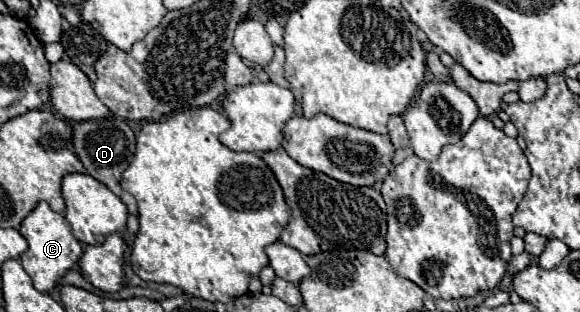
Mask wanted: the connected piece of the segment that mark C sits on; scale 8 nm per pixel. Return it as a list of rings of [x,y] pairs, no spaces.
[[[41,201],[25,219],[21,225],[21,235],[27,239],[29,249],[19,257],[21,265],[25,267],[25,271],[29,273],[33,287],[37,291],[51,291],[55,287],[55,283],[69,271],[75,267],[75,263],[81,259],[83,255],[83,247],[81,243],[73,237],[71,227],[67,223],[67,219],[61,213],[55,213],[45,201]]]

